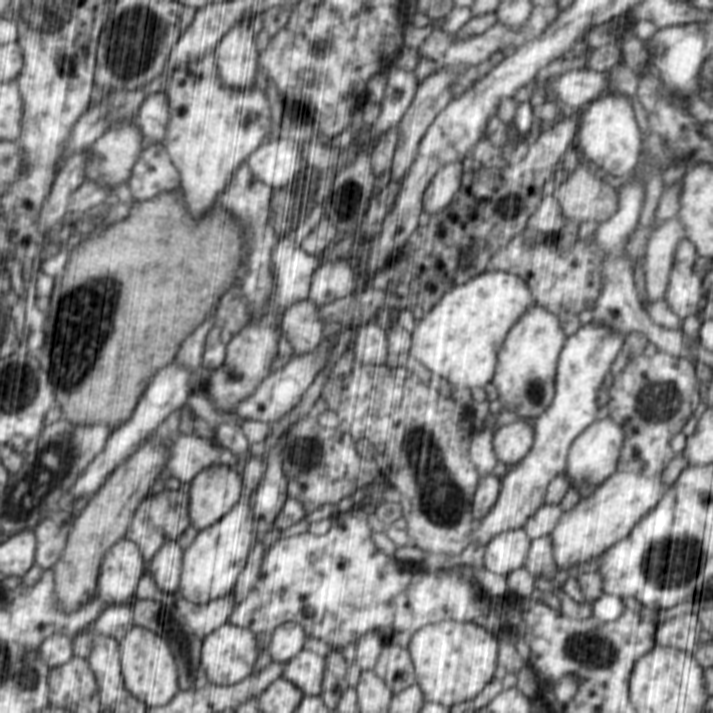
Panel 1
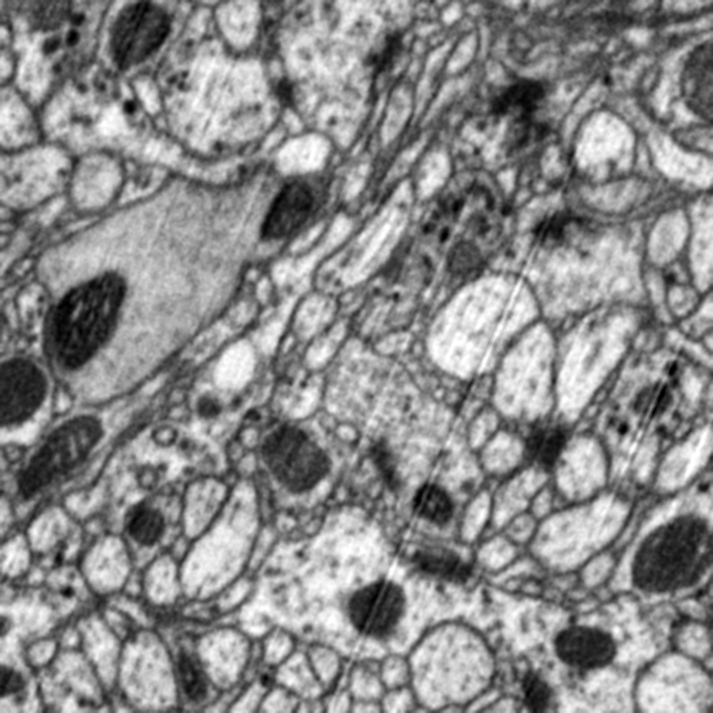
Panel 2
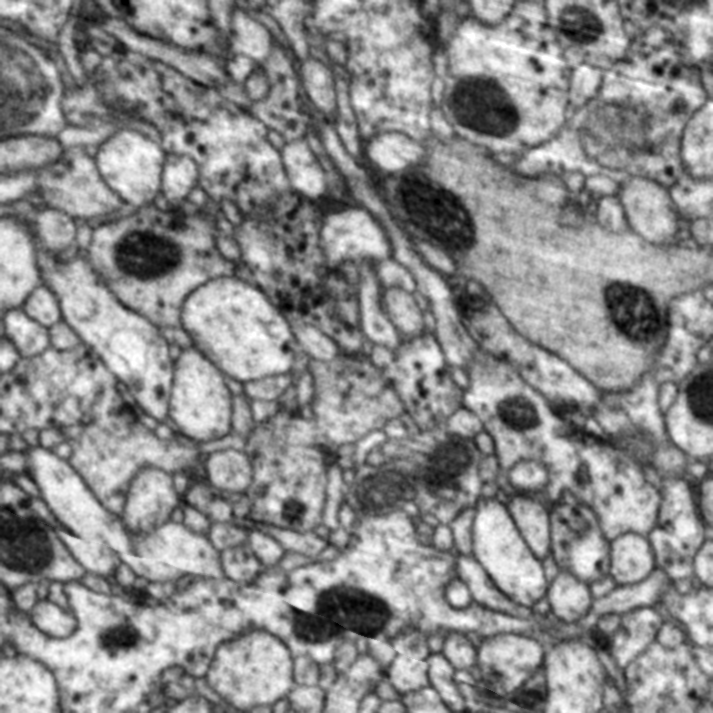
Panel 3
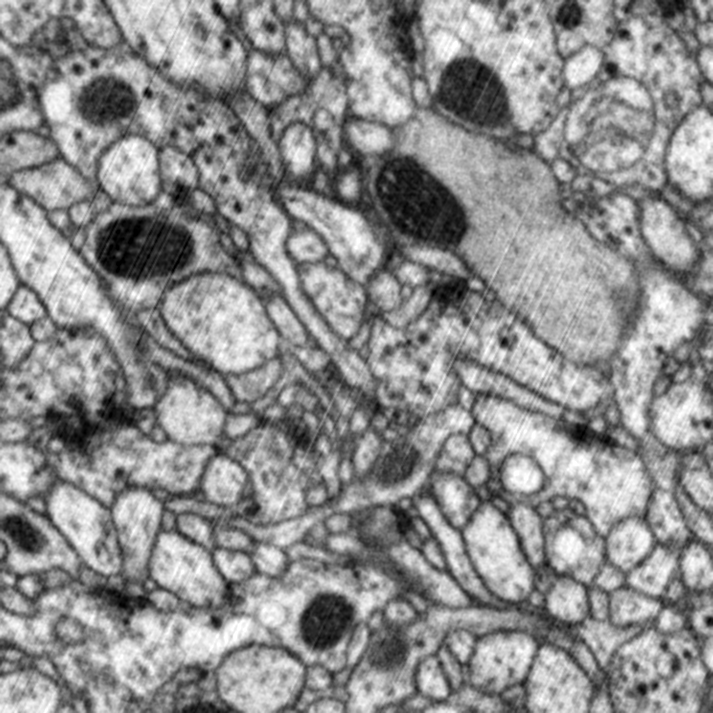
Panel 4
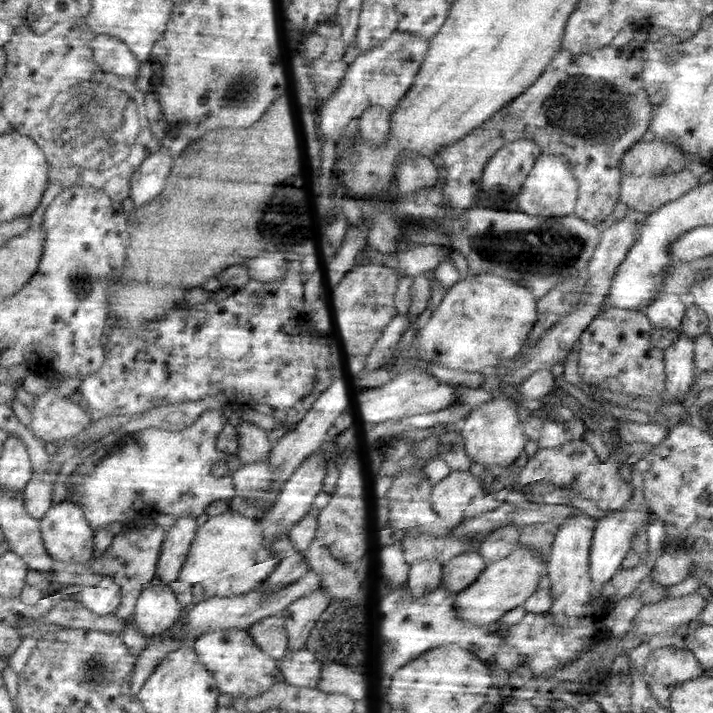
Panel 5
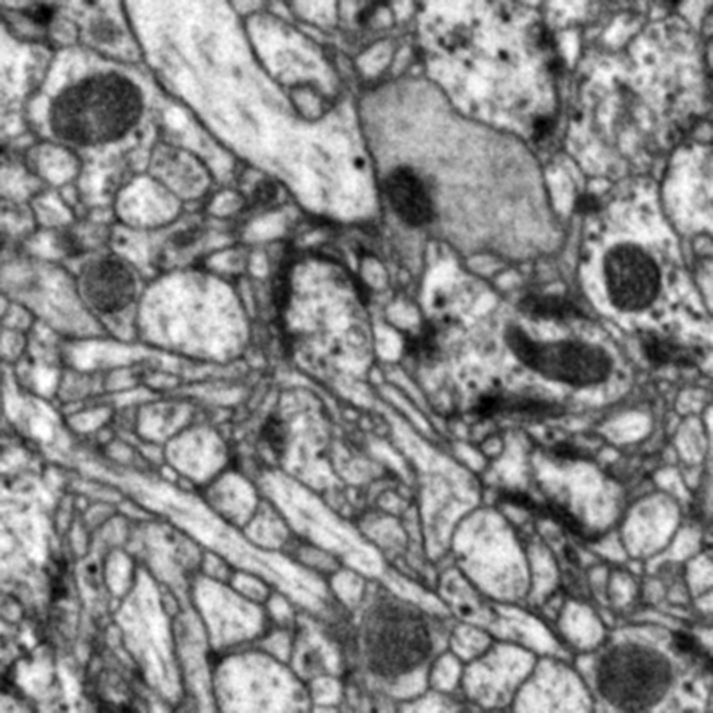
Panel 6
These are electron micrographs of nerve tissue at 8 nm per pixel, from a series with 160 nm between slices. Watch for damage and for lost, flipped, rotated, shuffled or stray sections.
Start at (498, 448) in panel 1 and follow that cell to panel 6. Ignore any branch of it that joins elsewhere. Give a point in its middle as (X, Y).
(232, 495)

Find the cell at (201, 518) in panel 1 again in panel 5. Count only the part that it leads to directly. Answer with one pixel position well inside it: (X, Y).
(170, 561)

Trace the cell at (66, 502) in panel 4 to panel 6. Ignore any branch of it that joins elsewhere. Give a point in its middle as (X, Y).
(119, 571)

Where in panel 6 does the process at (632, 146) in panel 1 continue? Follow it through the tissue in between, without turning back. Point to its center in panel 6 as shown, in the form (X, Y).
(145, 203)

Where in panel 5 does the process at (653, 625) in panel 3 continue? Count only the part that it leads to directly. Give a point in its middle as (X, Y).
(101, 596)

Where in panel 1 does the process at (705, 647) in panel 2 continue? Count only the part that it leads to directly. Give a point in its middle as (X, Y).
(683, 632)

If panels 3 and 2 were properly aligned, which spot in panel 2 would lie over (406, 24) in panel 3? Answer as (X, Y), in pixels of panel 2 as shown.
(318, 19)

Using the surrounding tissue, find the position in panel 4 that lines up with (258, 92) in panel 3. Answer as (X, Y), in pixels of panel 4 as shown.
(246, 87)

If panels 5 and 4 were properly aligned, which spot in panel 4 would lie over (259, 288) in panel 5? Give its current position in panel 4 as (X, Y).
(457, 287)

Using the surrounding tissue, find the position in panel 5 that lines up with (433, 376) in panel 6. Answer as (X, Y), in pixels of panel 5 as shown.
(286, 377)

